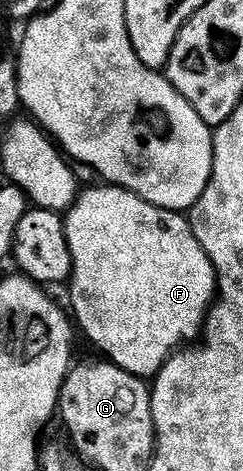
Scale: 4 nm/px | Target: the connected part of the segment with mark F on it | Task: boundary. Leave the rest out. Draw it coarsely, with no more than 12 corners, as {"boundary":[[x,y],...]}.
{"boundary":[[122,187],[64,217],[69,310],[153,377],[199,338],[214,266],[185,214]]}

